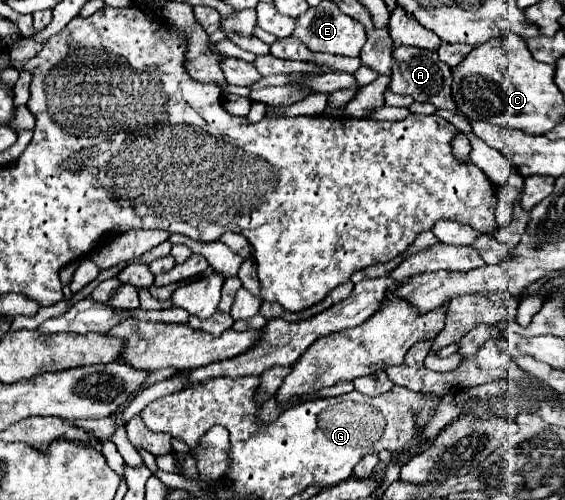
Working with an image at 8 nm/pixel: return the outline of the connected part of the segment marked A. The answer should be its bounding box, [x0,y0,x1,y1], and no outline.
[389,46,457,112]

